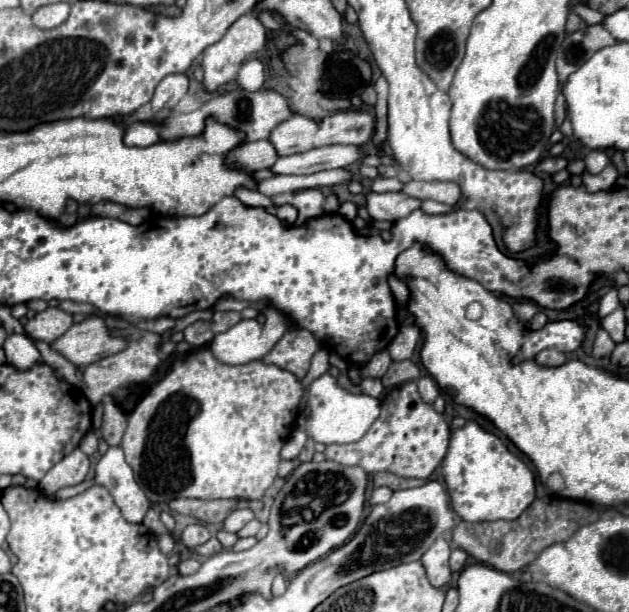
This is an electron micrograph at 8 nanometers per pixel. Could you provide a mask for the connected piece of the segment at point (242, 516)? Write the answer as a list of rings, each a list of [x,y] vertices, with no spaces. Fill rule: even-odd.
[[[235,509],[233,513],[229,513],[229,517],[223,521],[223,529],[225,531],[239,531],[243,525],[247,525],[253,519],[253,513],[249,509]]]

